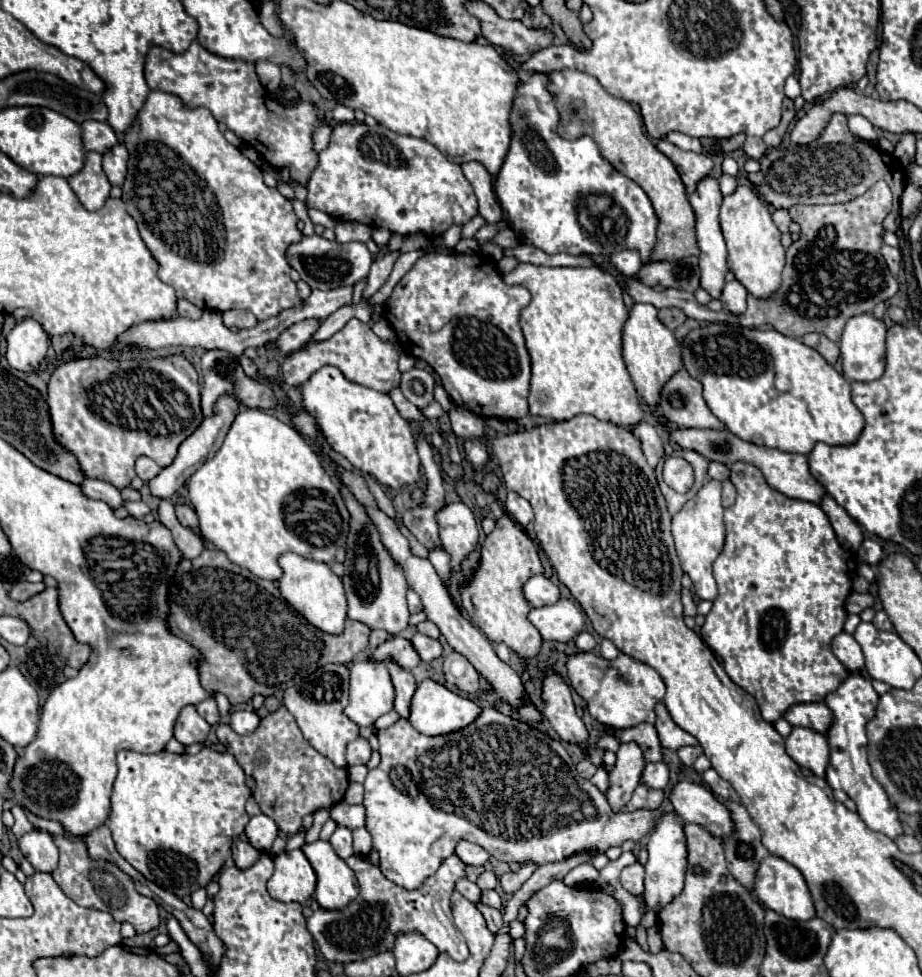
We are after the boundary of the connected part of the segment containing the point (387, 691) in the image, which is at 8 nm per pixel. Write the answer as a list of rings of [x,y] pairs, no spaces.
[[[360,660],[350,670],[350,704],[344,714],[358,726],[374,722],[394,708],[394,686],[382,662]]]

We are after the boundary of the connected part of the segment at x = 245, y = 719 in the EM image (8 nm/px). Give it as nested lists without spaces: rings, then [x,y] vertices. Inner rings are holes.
[[[242,710],[242,712],[232,712],[230,726],[232,726],[232,730],[238,732],[238,734],[252,734],[252,732],[258,728],[260,720],[262,720],[262,718],[260,718],[254,710],[252,710],[252,712]]]

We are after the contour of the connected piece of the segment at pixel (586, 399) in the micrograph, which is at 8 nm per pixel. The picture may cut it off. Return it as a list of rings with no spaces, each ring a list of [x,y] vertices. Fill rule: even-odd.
[[[518,264],[504,280],[526,286],[532,294],[532,302],[520,314],[520,326],[532,358],[530,414],[546,420],[592,414],[622,428],[642,422],[644,412],[622,360],[622,326],[628,318],[628,308],[620,300],[618,282],[596,266],[548,268],[534,264]]]

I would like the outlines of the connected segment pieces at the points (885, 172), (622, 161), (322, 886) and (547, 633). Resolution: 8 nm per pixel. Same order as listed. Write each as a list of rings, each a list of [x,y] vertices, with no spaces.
[[[834,114],[830,124],[826,126],[824,134],[812,142],[812,144],[790,144],[786,148],[772,148],[768,154],[764,154],[760,158],[760,172],[750,176],[756,192],[774,208],[792,208],[794,204],[836,204],[836,202],[850,202],[854,200],[858,194],[864,194],[868,190],[868,186],[874,186],[878,180],[888,182],[888,186],[892,188],[892,192],[896,194],[896,200],[900,198],[902,190],[904,190],[904,170],[902,166],[896,162],[896,166],[892,164],[890,156],[886,156],[884,152],[880,152],[874,144],[856,138],[846,124],[846,116],[844,114]]]
[[[558,70],[558,72],[548,72],[546,76],[548,76],[548,92],[554,96],[558,106],[568,102],[584,104],[584,110],[560,110],[562,116],[566,116],[570,122],[576,122],[578,126],[584,126],[588,136],[592,136],[594,142],[598,144],[600,154],[620,174],[640,184],[640,188],[652,200],[652,206],[660,220],[658,242],[652,260],[682,260],[686,256],[698,254],[700,250],[696,246],[696,234],[694,234],[694,210],[688,202],[684,184],[674,164],[664,154],[660,154],[660,150],[650,142],[646,132],[642,132],[640,112],[626,100],[608,94],[600,86],[600,82],[596,82],[596,78],[584,72]]]
[[[316,840],[314,844],[302,846],[308,862],[316,872],[316,892],[320,908],[324,910],[342,910],[346,908],[358,894],[358,882],[352,870],[346,866],[342,858],[336,856],[330,842]]]
[[[560,598],[552,606],[544,608],[534,608],[528,614],[530,622],[538,628],[544,640],[554,640],[554,642],[568,642],[576,634],[580,634],[584,626],[584,618],[580,610],[574,606],[574,602]]]

